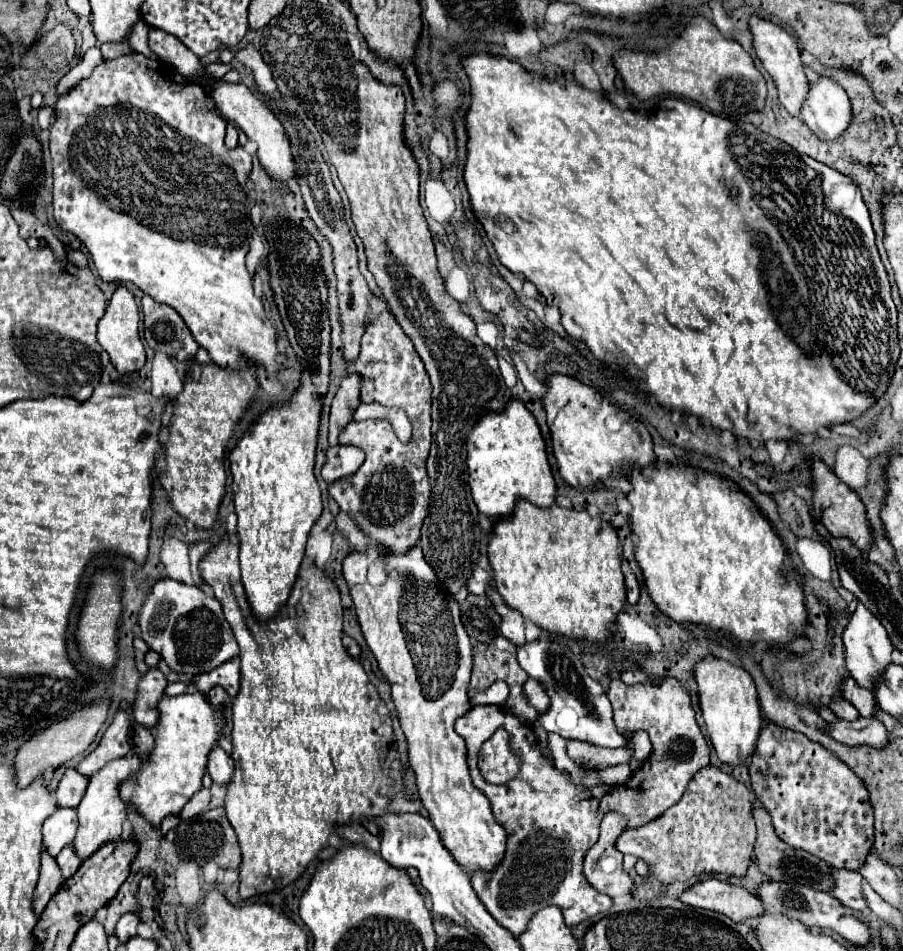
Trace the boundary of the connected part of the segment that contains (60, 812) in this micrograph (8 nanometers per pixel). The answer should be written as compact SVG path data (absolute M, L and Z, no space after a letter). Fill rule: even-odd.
M57 805L55 813L43 823L43 845L51 855L57 855L65 845L73 843L79 827L75 809L63 809Z

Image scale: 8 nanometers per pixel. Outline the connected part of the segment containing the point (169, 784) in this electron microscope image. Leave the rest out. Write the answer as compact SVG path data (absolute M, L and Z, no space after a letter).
M203 693L163 697L159 701L159 713L161 719L155 727L155 749L151 757L141 765L141 771L123 781L119 789L123 801L133 803L153 827L159 827L169 815L179 815L185 803L203 789L207 757L227 725L223 709L215 707Z

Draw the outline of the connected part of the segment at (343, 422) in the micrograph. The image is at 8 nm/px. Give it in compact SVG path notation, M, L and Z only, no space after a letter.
M357 373L347 375L341 381L339 391L331 403L331 417L329 417L329 445L339 443L339 433L353 421L353 413L357 411L361 399L361 377Z

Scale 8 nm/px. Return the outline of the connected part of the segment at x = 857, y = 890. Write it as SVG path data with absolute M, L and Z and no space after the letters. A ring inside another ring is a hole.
M833 869L833 877L837 879L837 887L833 891L833 895L837 899L841 899L843 905L847 905L849 909L861 911L861 913L869 913L867 909L867 901L863 901L863 877L859 871L847 871L847 869Z

